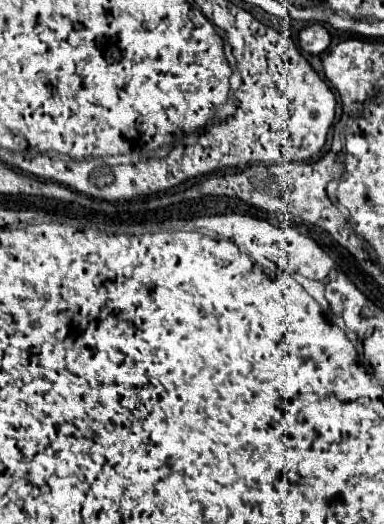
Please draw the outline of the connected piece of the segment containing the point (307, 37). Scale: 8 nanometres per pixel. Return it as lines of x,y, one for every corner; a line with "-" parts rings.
314,23
300,31
300,47
310,55
320,55
330,47
330,33
324,25

